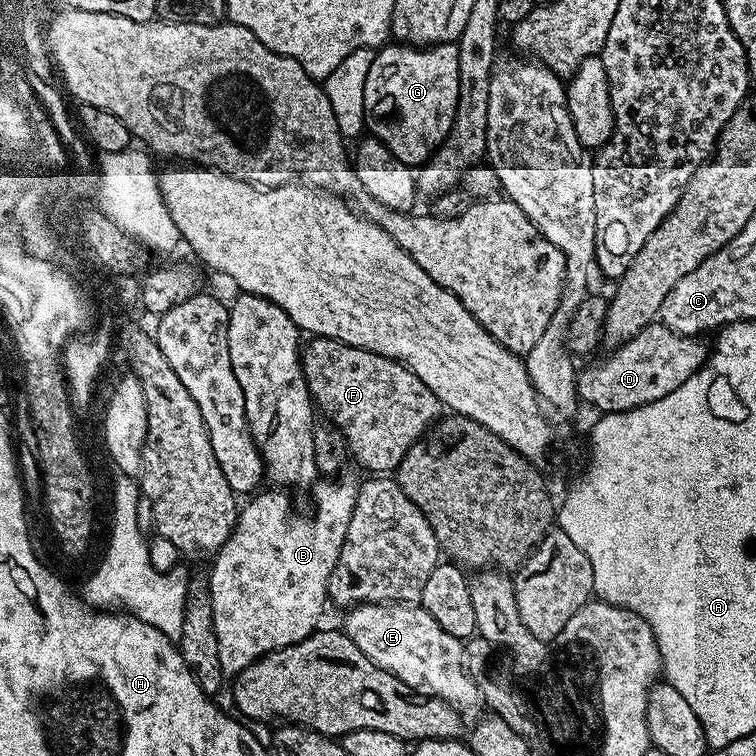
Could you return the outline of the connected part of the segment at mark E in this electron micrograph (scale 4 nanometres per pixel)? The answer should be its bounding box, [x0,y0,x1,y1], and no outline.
[342,602,481,710]

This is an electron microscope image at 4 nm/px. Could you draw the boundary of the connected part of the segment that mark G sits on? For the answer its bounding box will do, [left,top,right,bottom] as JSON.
[366,42,458,166]

